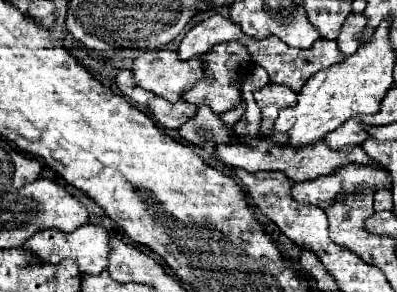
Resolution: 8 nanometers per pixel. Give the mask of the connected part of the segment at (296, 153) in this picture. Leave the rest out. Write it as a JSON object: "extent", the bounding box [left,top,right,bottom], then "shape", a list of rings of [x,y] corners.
{"extent":[215,139,373,181],"shape":[[[259,139],[259,143],[223,143],[215,145],[215,159],[233,167],[233,169],[245,169],[249,173],[259,173],[259,171],[281,171],[293,181],[307,181],[307,179],[317,179],[319,175],[333,173],[339,165],[347,163],[371,163],[373,159],[367,157],[367,153],[361,147],[347,147],[347,149],[327,149],[323,141],[317,141],[315,145],[307,145],[301,149],[295,147],[281,147],[275,145],[269,139]]]}

